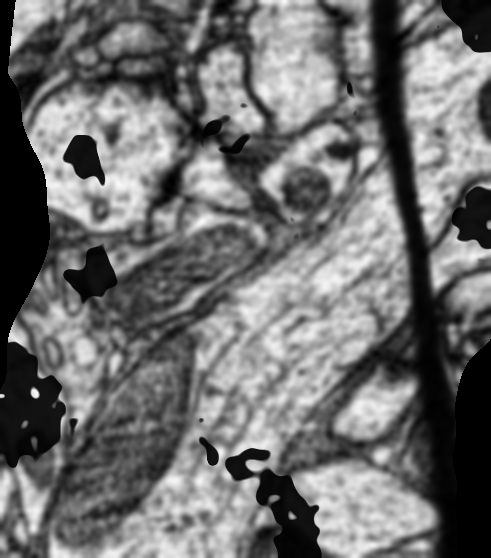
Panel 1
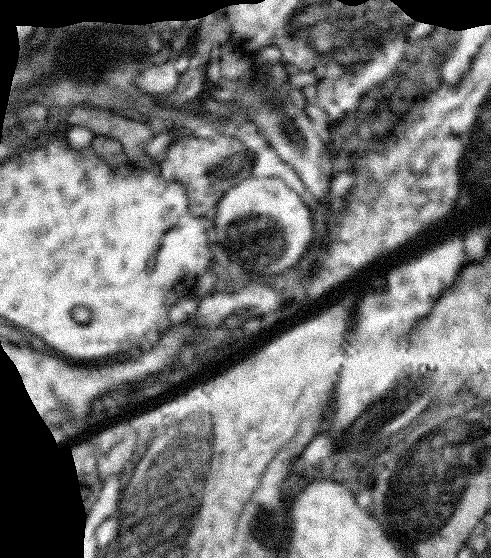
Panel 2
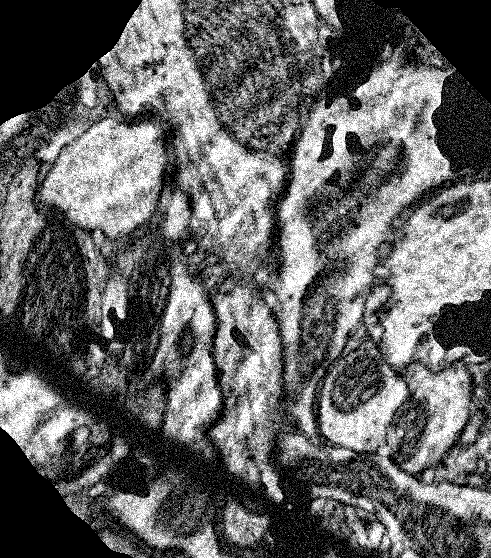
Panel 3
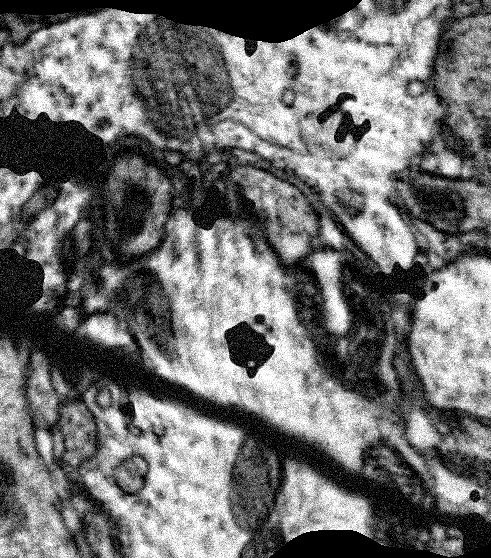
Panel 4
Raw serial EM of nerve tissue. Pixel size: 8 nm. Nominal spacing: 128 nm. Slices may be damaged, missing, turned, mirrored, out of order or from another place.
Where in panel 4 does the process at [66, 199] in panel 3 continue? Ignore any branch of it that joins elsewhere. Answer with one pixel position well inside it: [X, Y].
[456, 321]

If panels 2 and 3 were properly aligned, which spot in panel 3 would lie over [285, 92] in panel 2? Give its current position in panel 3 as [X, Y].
[406, 529]

